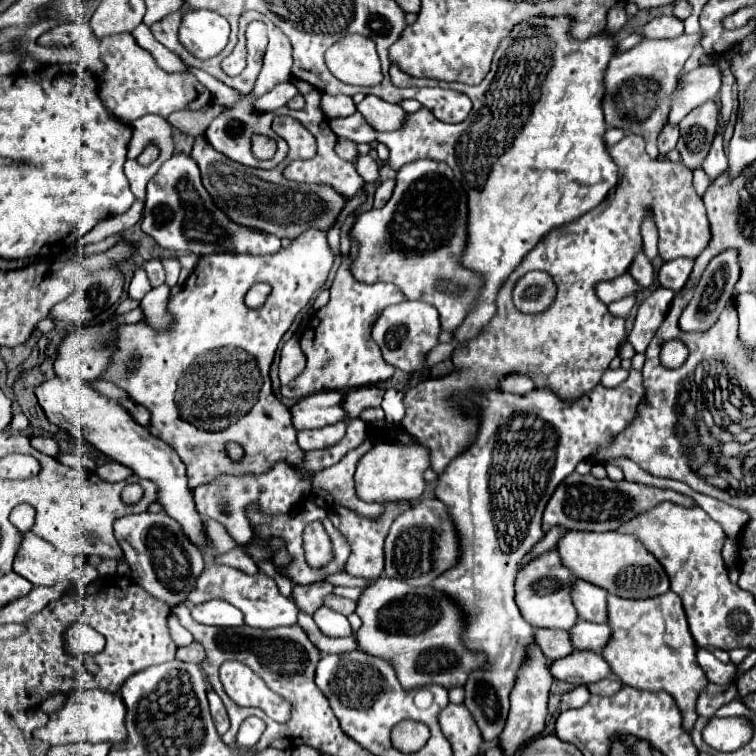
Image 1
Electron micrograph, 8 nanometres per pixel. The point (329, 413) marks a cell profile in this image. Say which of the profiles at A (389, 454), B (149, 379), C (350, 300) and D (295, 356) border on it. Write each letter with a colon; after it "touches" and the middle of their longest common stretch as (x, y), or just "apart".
A: apart
B: touches (291, 419)
C: touches (320, 391)
D: apart

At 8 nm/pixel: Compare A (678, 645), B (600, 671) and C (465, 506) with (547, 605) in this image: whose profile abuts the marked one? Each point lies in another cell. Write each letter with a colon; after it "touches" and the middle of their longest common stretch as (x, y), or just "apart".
A: apart
B: apart
C: touches (517, 604)

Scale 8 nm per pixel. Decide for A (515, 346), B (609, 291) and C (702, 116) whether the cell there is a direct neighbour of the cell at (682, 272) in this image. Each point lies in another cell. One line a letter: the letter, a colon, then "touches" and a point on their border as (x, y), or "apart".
A: touches (679, 258)
B: apart
C: apart

